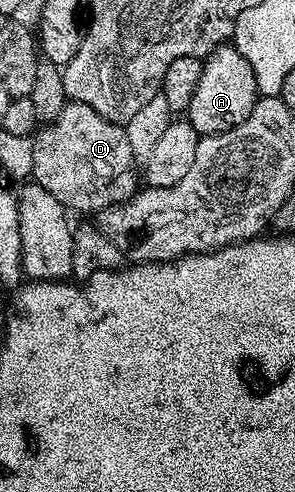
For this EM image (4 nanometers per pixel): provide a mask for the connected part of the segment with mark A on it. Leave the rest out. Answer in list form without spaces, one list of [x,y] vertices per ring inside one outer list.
[[[227,43],[213,49],[202,62],[200,83],[196,86],[196,95],[186,108],[185,116],[200,135],[223,133],[248,119],[252,107],[257,103],[260,94],[256,87],[256,75],[244,55],[233,44]]]

